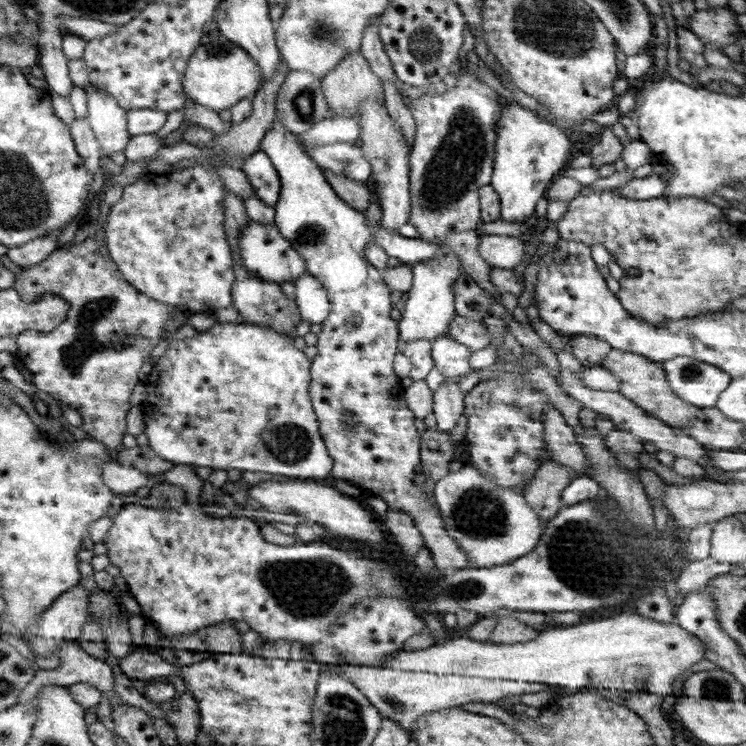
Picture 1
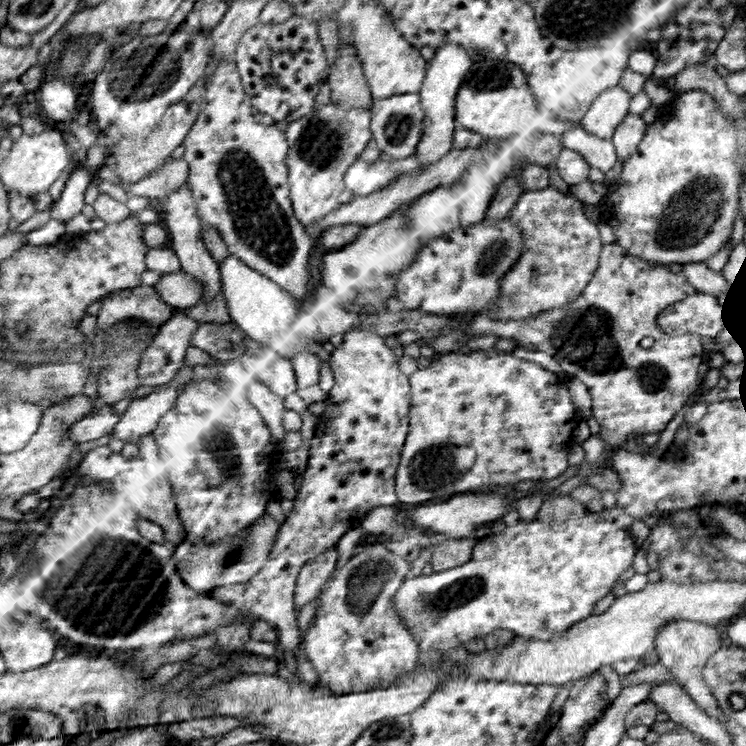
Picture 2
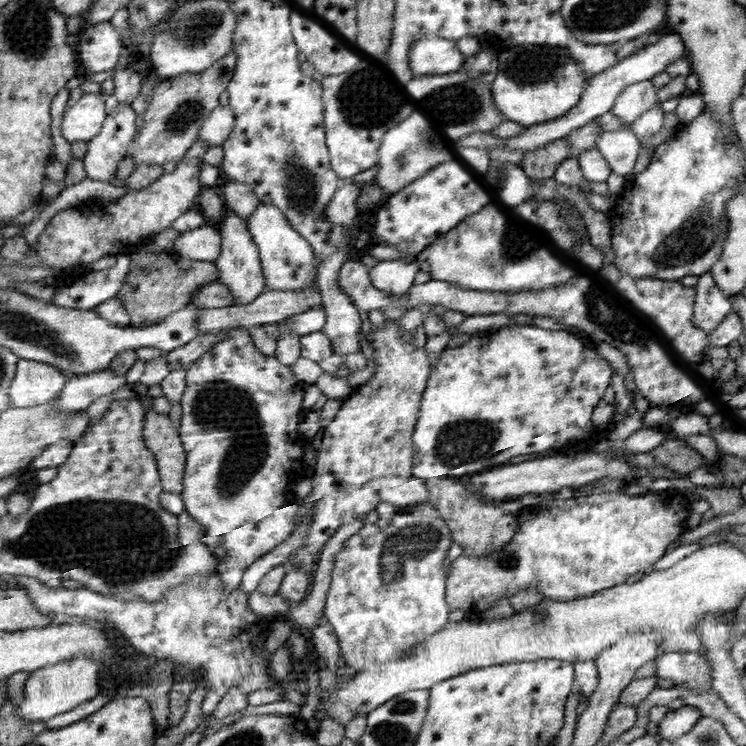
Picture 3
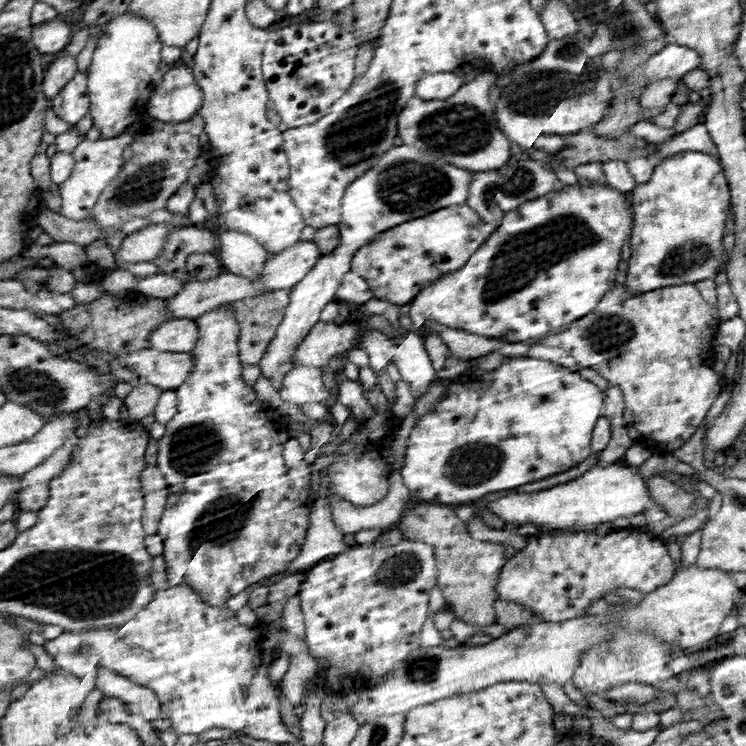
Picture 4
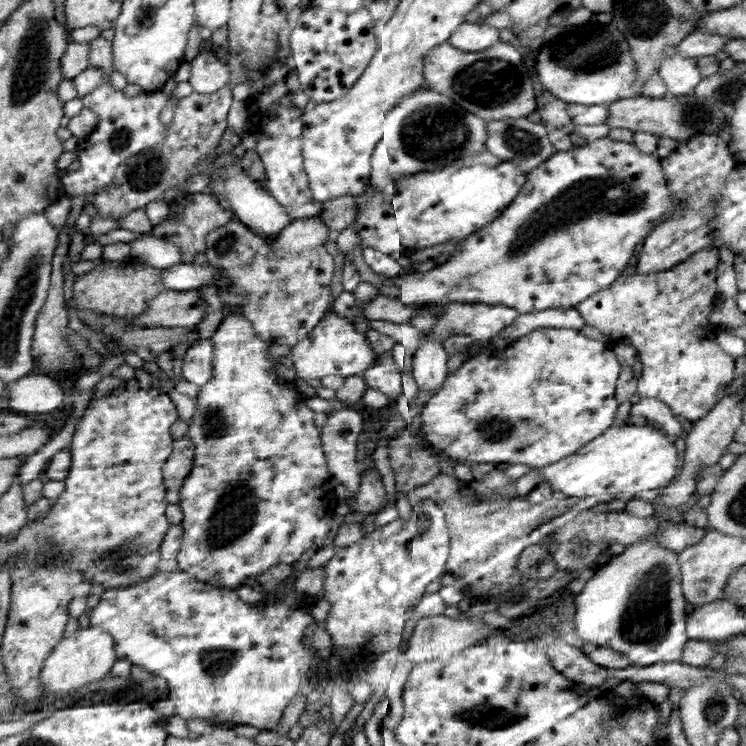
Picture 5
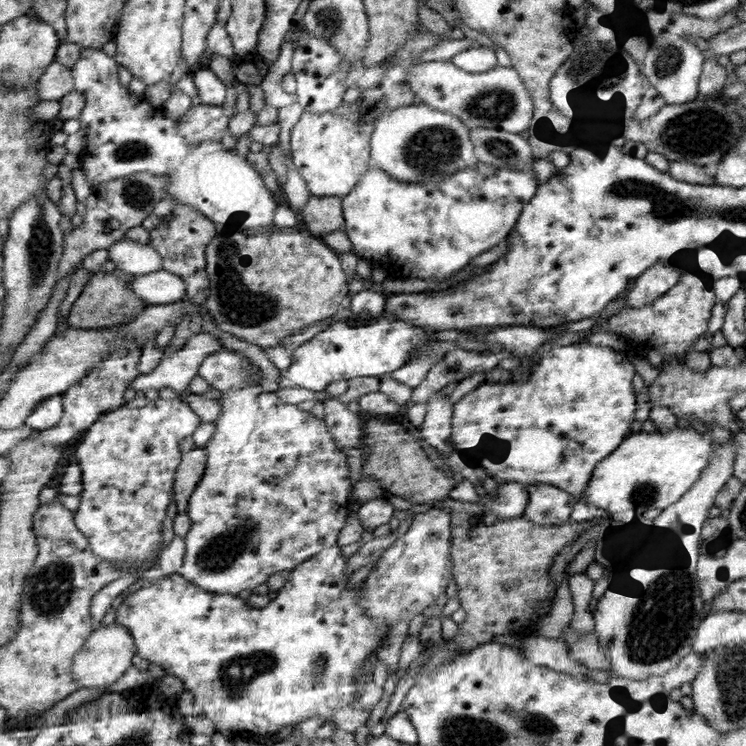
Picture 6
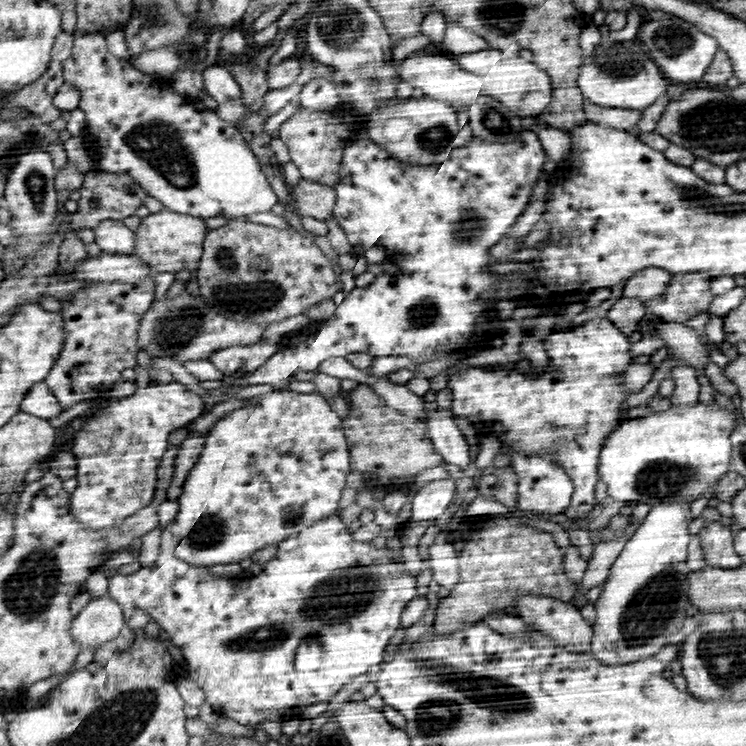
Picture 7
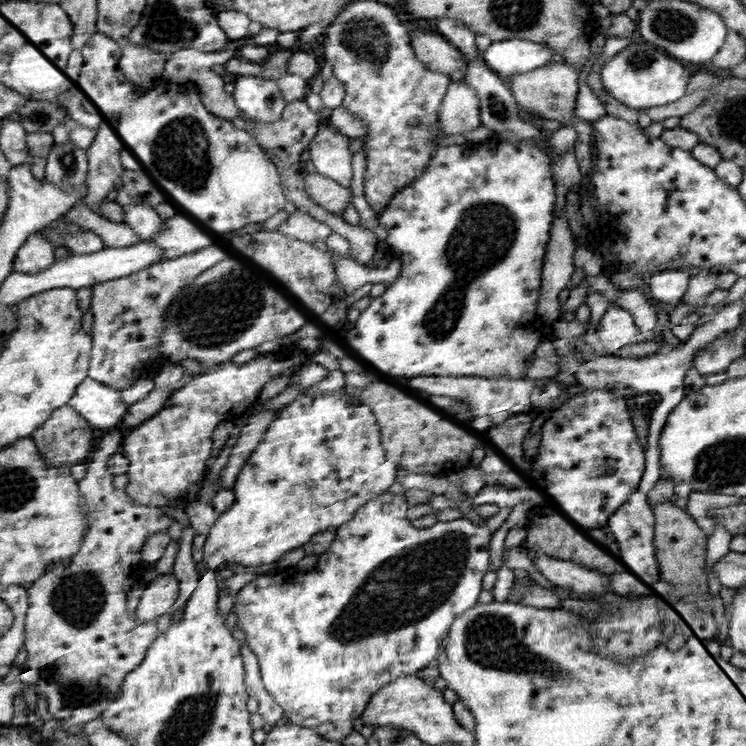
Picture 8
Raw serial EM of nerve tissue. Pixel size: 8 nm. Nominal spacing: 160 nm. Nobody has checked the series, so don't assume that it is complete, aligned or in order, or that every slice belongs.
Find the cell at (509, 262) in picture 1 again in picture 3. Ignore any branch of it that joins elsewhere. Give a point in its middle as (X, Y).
(203, 244)

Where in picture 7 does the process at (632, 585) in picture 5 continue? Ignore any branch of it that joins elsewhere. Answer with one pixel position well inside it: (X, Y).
(645, 599)

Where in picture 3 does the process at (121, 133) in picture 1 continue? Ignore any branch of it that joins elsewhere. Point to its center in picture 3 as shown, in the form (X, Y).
(637, 98)

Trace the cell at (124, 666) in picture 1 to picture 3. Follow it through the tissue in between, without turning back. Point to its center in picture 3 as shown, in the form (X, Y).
(493, 723)

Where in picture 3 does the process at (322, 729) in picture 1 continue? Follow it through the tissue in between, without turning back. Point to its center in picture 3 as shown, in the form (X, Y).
(392, 729)

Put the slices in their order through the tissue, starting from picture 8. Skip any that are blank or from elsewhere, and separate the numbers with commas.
8, 7, 6, 5, 4, 3, 2, 1

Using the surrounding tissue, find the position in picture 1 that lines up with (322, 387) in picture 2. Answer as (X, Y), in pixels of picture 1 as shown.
(397, 361)

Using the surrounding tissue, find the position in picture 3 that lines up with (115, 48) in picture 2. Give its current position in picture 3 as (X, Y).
(164, 0)

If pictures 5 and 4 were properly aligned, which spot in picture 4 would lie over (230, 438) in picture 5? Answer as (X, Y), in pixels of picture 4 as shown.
(206, 468)

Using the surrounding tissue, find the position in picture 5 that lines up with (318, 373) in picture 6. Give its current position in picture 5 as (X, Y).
(313, 368)

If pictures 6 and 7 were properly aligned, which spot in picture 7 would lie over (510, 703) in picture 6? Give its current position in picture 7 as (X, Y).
(499, 687)

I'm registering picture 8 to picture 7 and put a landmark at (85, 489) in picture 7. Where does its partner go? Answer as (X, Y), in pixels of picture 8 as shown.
(132, 487)

